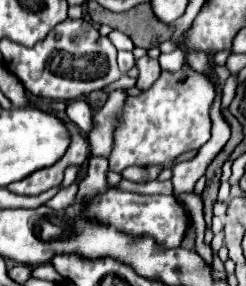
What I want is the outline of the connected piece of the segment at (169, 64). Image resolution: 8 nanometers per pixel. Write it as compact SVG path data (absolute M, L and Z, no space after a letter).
M176 48L174 52L170 52L170 54L162 54L162 56L158 58L160 66L162 66L164 70L168 70L168 72L176 72L176 70L180 70L180 68L184 66L182 60L184 60L184 56L182 56L182 52L178 52L178 48Z

